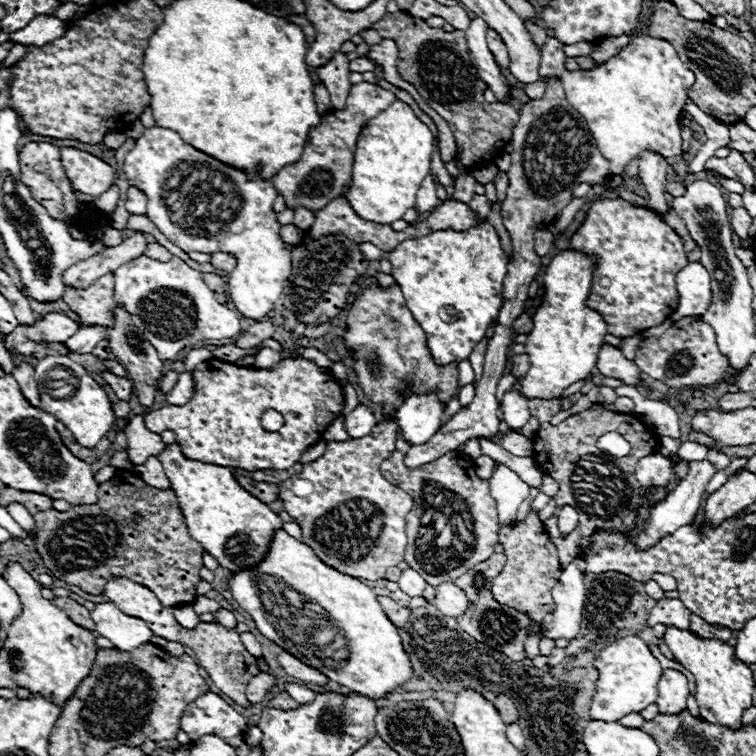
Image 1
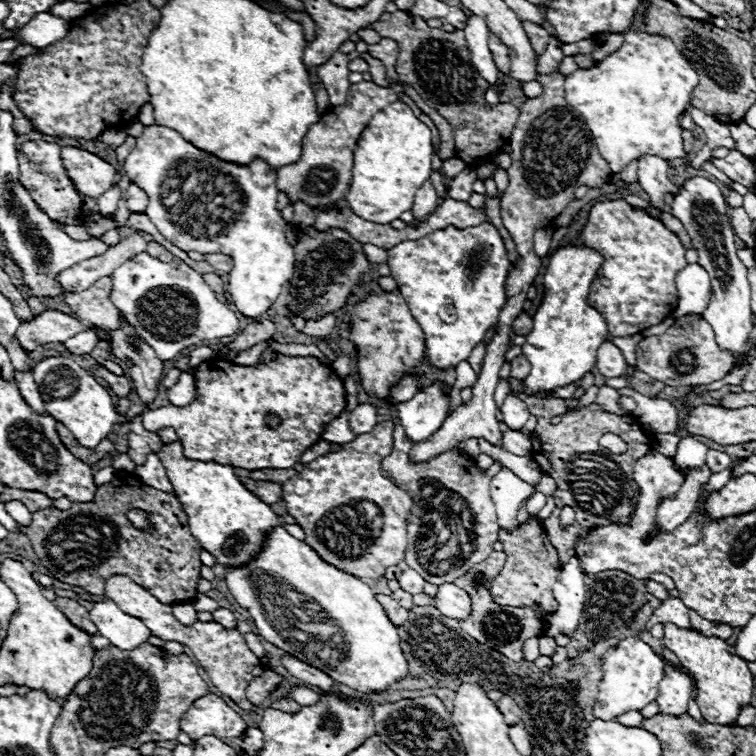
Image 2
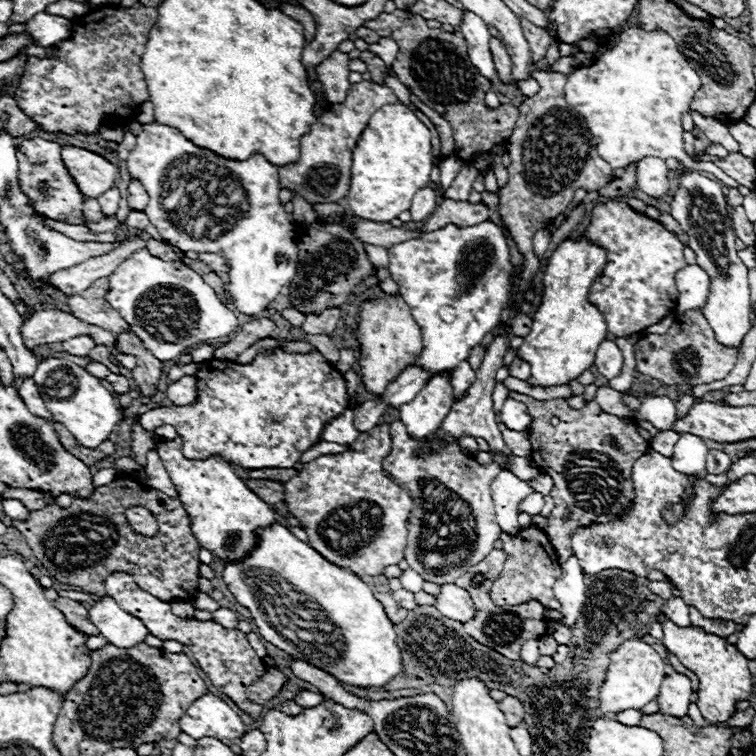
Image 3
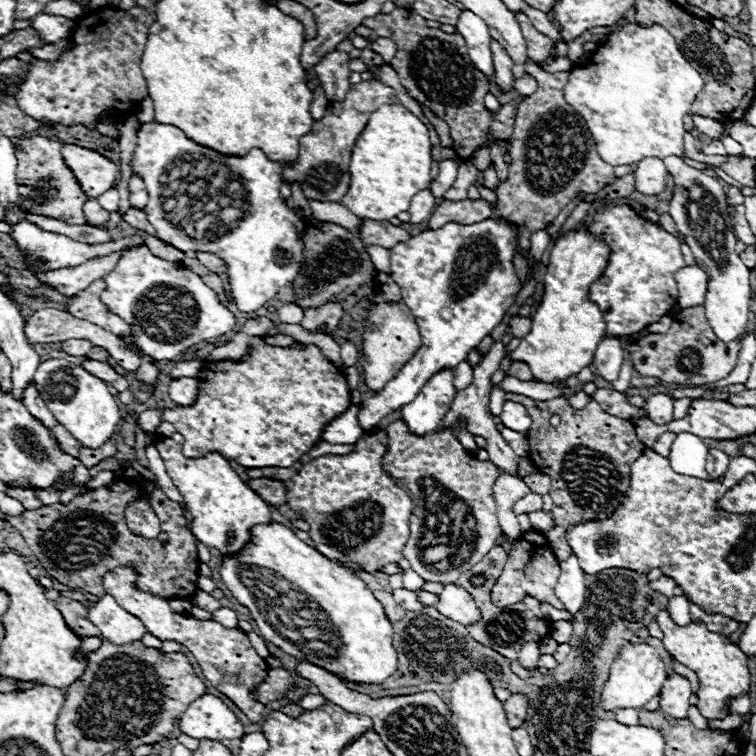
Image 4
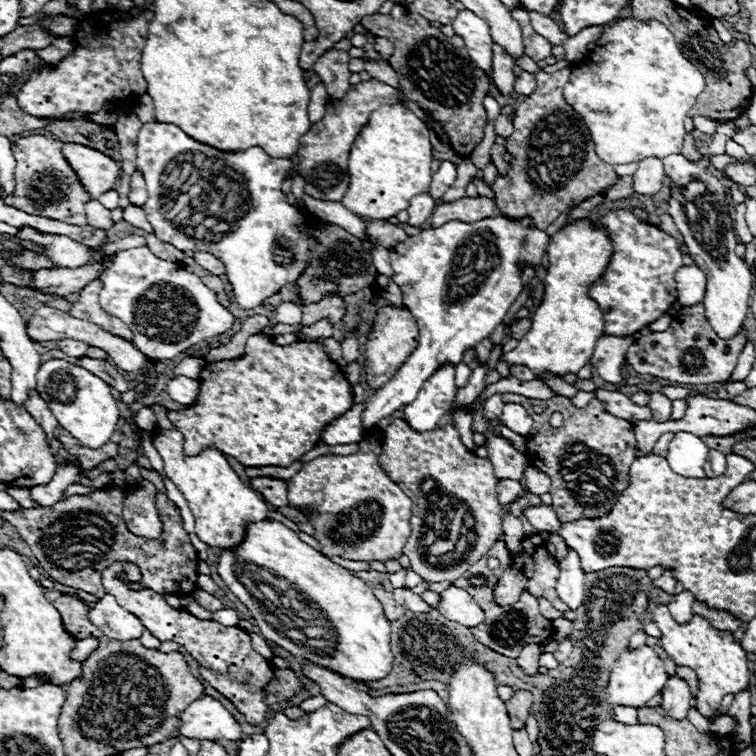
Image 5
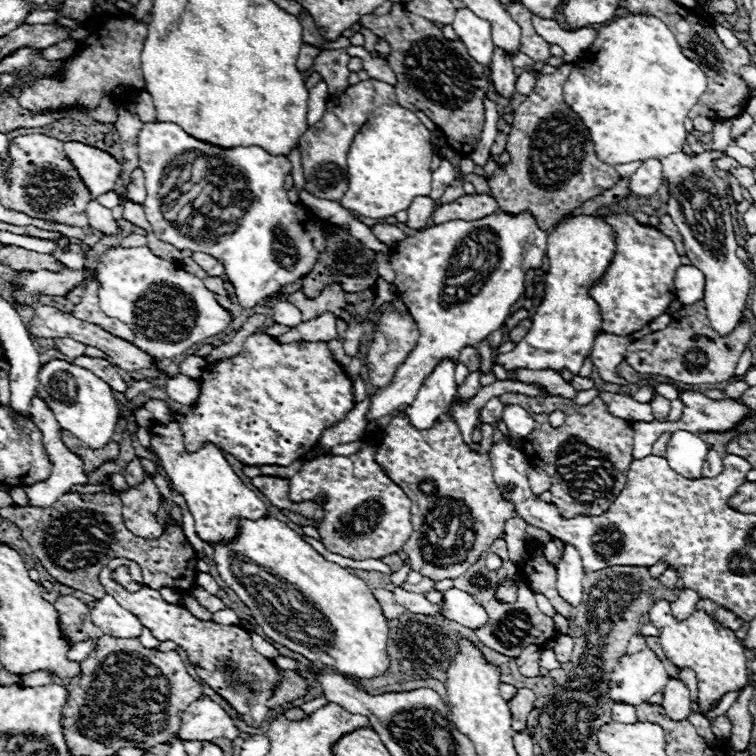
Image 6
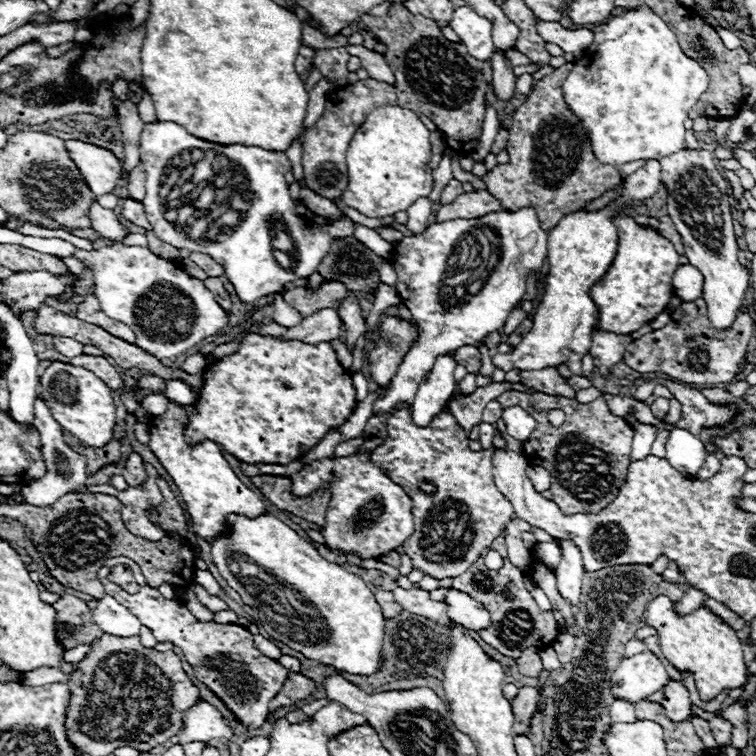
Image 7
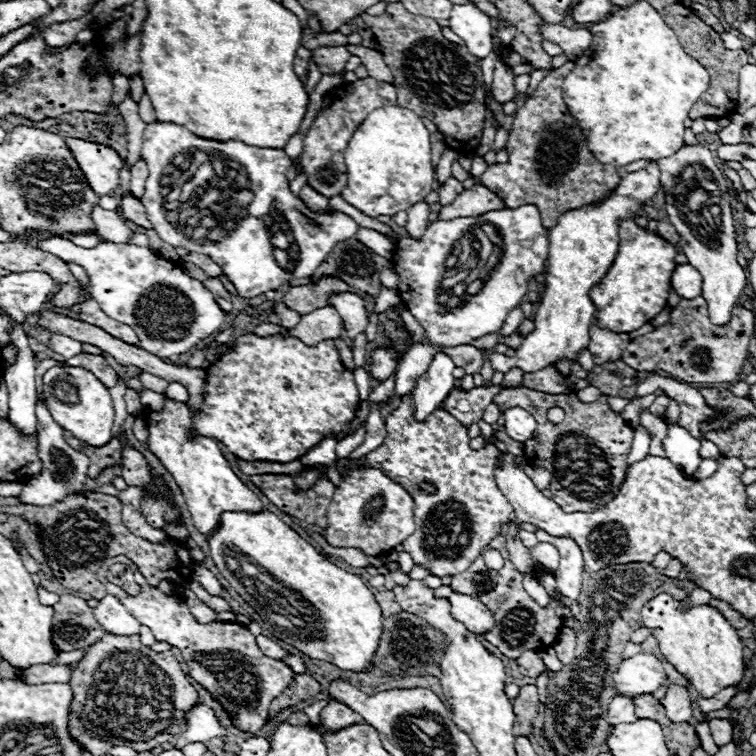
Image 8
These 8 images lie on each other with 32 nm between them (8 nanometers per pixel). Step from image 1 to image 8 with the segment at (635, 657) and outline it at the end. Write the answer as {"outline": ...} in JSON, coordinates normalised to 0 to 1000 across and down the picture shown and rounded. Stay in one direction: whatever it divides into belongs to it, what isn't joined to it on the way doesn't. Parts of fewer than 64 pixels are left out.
{"outline":[[[847,862],[831,873],[823,873],[812,889],[815,918],[841,923],[849,918],[865,918],[884,899],[876,876],[860,865]]]}

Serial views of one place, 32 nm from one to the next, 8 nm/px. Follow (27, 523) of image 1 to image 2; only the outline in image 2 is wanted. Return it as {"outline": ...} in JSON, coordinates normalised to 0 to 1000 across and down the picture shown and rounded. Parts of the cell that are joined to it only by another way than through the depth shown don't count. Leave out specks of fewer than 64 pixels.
{"outline":[[[11,664],[11,667],[5,667],[8,669],[8,677],[24,690],[24,693],[29,693],[29,696],[40,696],[40,690],[42,690],[42,680],[37,677],[37,672],[32,672],[26,664]]]}

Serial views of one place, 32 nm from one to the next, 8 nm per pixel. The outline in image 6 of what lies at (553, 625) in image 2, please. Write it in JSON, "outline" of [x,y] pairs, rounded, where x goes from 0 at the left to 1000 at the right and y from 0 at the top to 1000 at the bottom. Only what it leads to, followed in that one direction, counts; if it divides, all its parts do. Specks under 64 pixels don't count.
{"outline":[[[749,720],[749,730],[738,743],[735,780],[754,802],[765,802],[770,796],[770,786],[772,786],[770,767],[772,767],[772,751],[767,733],[762,730],[762,725]]]}

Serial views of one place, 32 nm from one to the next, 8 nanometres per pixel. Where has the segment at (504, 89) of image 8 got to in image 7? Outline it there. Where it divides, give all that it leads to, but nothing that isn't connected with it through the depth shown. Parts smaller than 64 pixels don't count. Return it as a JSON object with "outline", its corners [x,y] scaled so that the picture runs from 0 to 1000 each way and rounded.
{"outline":[[[656,63],[656,69],[651,71],[651,114],[653,114],[653,124],[664,132],[675,132],[680,127],[680,87],[675,85],[675,79],[667,74],[664,66]]]}

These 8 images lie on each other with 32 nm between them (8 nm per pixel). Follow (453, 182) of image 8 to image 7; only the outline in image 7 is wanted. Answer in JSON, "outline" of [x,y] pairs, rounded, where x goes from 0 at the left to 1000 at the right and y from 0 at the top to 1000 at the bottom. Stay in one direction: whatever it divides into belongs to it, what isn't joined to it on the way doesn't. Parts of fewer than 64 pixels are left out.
{"outline":[[[595,238],[593,246],[585,251],[582,270],[595,270],[595,267],[603,265],[611,254],[614,254],[614,251],[611,251],[611,241],[606,241],[606,238]]]}

